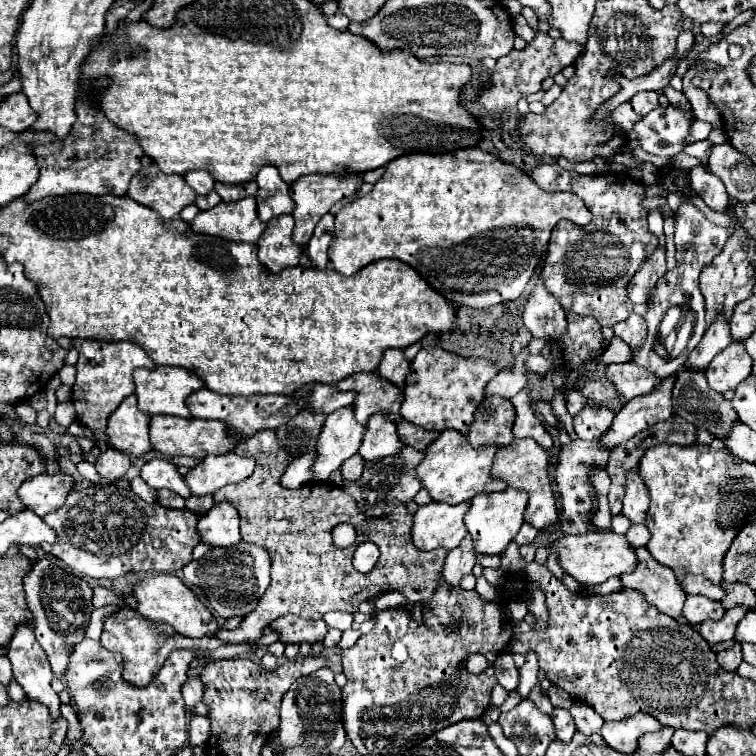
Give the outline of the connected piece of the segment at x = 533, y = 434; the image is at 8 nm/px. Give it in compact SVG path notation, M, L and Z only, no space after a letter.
M528 384L524 390L520 390L512 398L512 404L516 408L516 420L514 420L512 432L514 432L516 438L534 438L542 448L550 450L552 444L554 444L552 436L544 428L542 420L532 410L532 398L530 398L532 388L534 388L534 384Z

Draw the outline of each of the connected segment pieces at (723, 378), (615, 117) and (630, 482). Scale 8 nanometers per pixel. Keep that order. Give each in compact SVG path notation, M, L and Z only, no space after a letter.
M744 340L732 342L724 348L706 368L706 378L712 390L724 394L726 390L734 390L742 380L750 376L752 358L744 350Z
M624 102L624 104L620 104L612 114L610 114L610 122L616 126L616 128L620 128L620 130L624 130L624 132L630 132L632 130L632 126L636 124L636 120L638 120L640 116L632 110L632 106L630 106L630 102Z
M638 468L626 472L626 494L624 494L624 508L622 514L630 518L632 524L640 524L646 518L648 510L648 486L642 480Z

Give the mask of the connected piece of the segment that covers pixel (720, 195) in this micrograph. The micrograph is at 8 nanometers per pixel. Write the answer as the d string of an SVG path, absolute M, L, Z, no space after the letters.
M694 166L690 170L692 188L698 192L698 196L714 210L724 212L728 208L728 194L722 184L722 180L708 168L708 166Z

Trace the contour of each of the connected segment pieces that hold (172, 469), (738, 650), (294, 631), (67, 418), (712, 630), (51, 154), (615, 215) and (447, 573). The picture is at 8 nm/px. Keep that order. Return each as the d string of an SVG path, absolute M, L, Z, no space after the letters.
M152 458L150 462L146 462L142 466L142 474L140 476L142 476L142 480L148 486L152 486L156 490L168 488L168 490L172 490L172 492L176 492L176 494L180 494L184 498L190 496L190 488L186 484L184 476L178 472L178 468L170 460Z
M736 640L732 648L726 648L722 652L718 652L718 664L724 670L736 670L742 662L742 644Z
M282 616L274 620L270 628L276 634L280 634L280 642L286 646L288 644L300 646L302 642L308 642L308 644L322 642L328 632L328 626L324 620L304 620L298 616Z
M72 402L58 404L56 412L54 412L54 420L62 426L70 426L70 422L74 420L74 404Z
M736 606L736 608L730 608L724 618L720 620L704 620L700 624L700 634L706 642L710 644L716 644L716 642L726 642L726 640L732 640L734 634L736 634L736 626L738 622L744 618L744 614L748 612L746 606Z
M76 100L76 116L74 128L66 140L56 140L50 132L42 132L38 142L38 132L26 132L28 140L36 142L36 158L40 168L40 178L28 190L26 200L40 200L44 196L62 196L62 194L114 194L124 196L130 180L140 170L142 150L136 146L136 138L108 120L94 106Z
M540 164L530 178L548 192L566 190L584 200L592 212L592 222L584 228L560 222L552 230L548 256L542 264L546 288L560 300L566 312L594 316L602 328L614 326L632 314L632 302L626 296L626 286L640 264L652 256L658 238L650 232L646 208L642 206L646 192L644 184L632 180L628 174L578 174L562 170L554 164Z
M466 536L454 550L448 552L448 558L444 562L444 568L442 568L442 574L444 578L448 580L448 584L452 586L458 586L460 578L464 574L470 574L474 564L476 564L476 550L474 550L474 544L472 544L472 538Z

